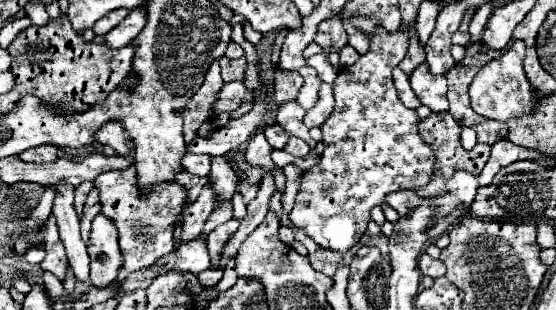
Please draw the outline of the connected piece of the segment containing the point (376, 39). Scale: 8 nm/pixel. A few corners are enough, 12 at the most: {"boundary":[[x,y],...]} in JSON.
{"boundary":[[409,34],[331,84],[325,150],[289,220],[347,252],[387,194],[425,188],[435,154],[391,78]]}

